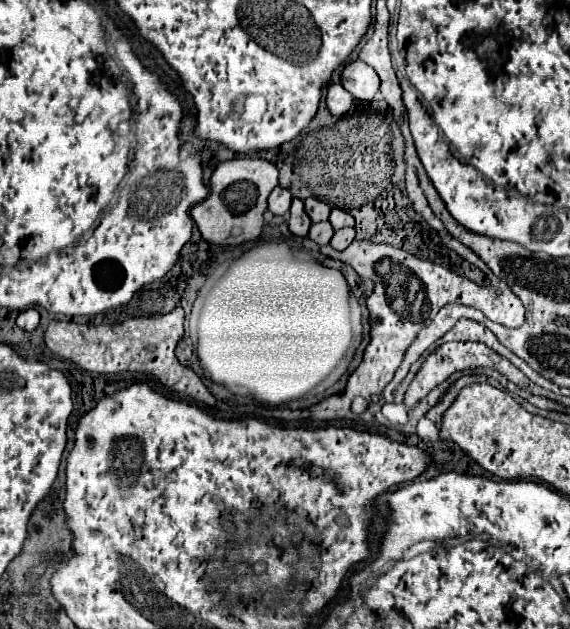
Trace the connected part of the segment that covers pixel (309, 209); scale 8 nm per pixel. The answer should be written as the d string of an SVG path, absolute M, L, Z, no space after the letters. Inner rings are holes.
M314 198L304 200L304 210L312 222L324 222L330 216L330 206L320 202L320 200L314 200Z

